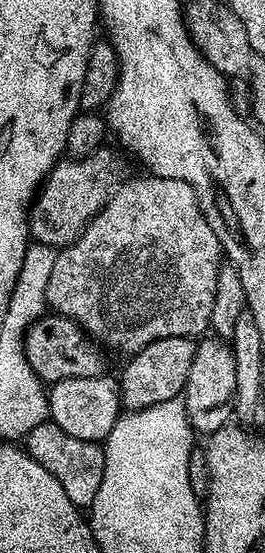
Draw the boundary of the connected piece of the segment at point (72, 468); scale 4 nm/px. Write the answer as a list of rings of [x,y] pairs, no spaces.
[[[46,421],[30,429],[26,436],[26,450],[31,459],[46,469],[46,473],[58,477],[58,485],[66,489],[66,497],[70,497],[75,507],[91,508],[94,497],[98,497],[98,485],[102,485],[104,472],[104,448],[100,443],[82,441],[82,437],[70,437],[70,433],[58,429],[56,423]]]

